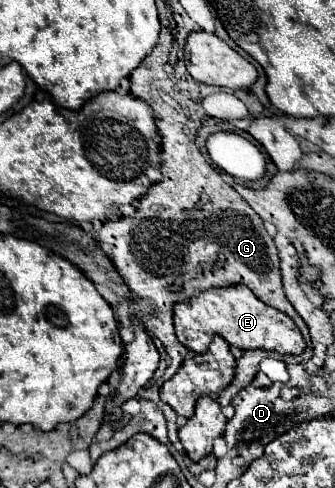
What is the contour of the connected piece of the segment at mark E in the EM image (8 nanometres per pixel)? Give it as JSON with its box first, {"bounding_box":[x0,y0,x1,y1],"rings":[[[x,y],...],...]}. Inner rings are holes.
{"bounding_box":[174,285,306,355],"rings":[[[240,285],[226,289],[208,289],[192,297],[188,303],[178,303],[174,309],[174,327],[178,341],[194,353],[206,353],[214,335],[224,337],[240,351],[266,349],[284,355],[300,355],[306,349],[300,329],[288,315],[274,307],[268,307],[250,289]]]}

